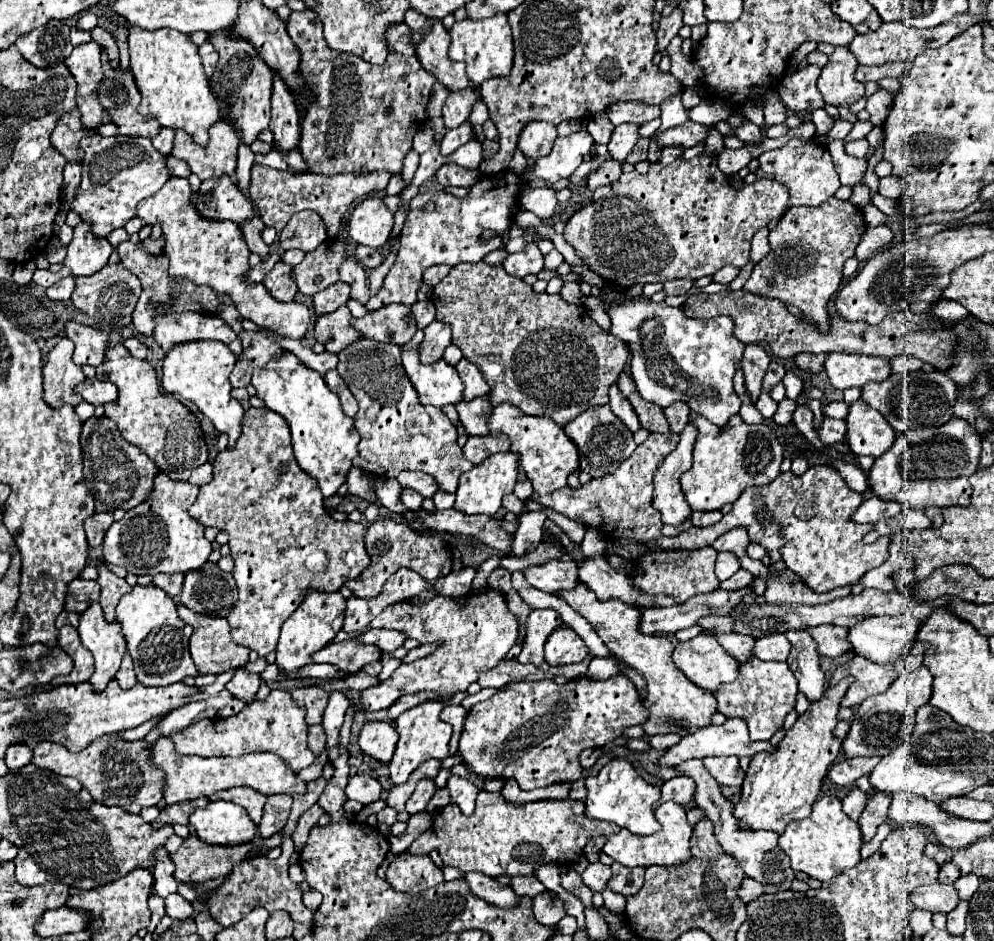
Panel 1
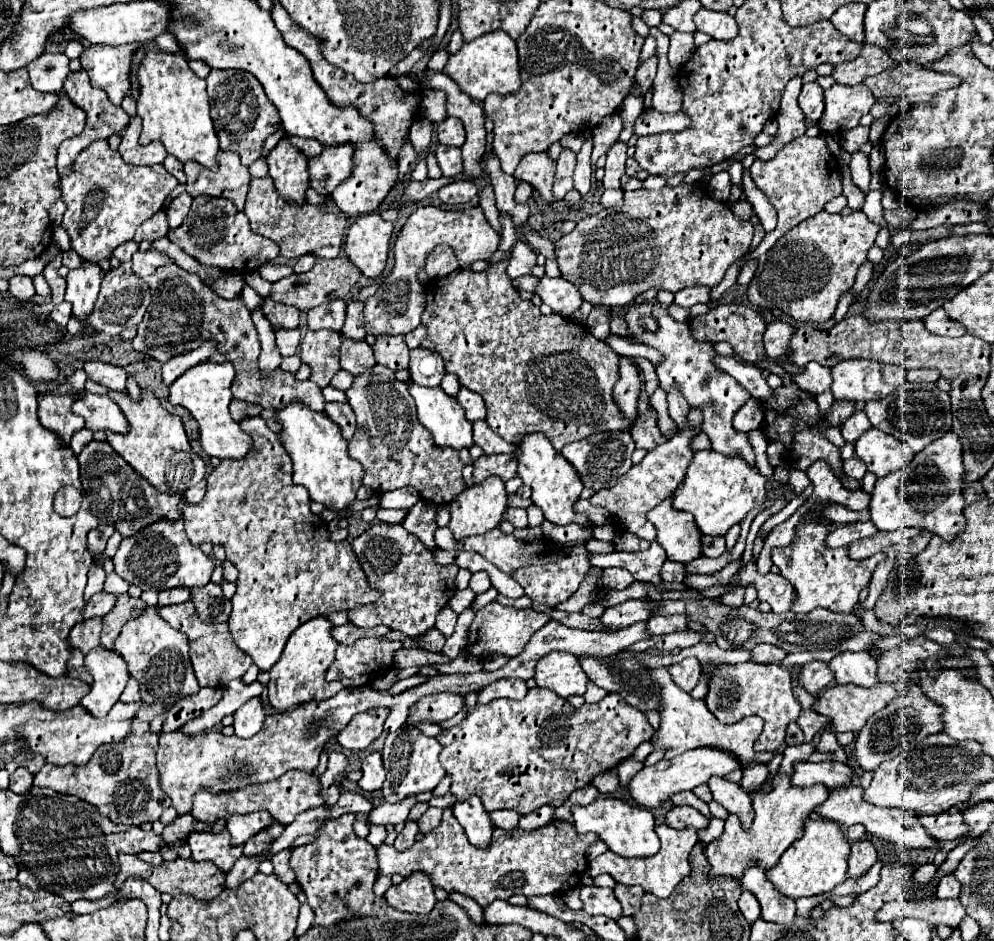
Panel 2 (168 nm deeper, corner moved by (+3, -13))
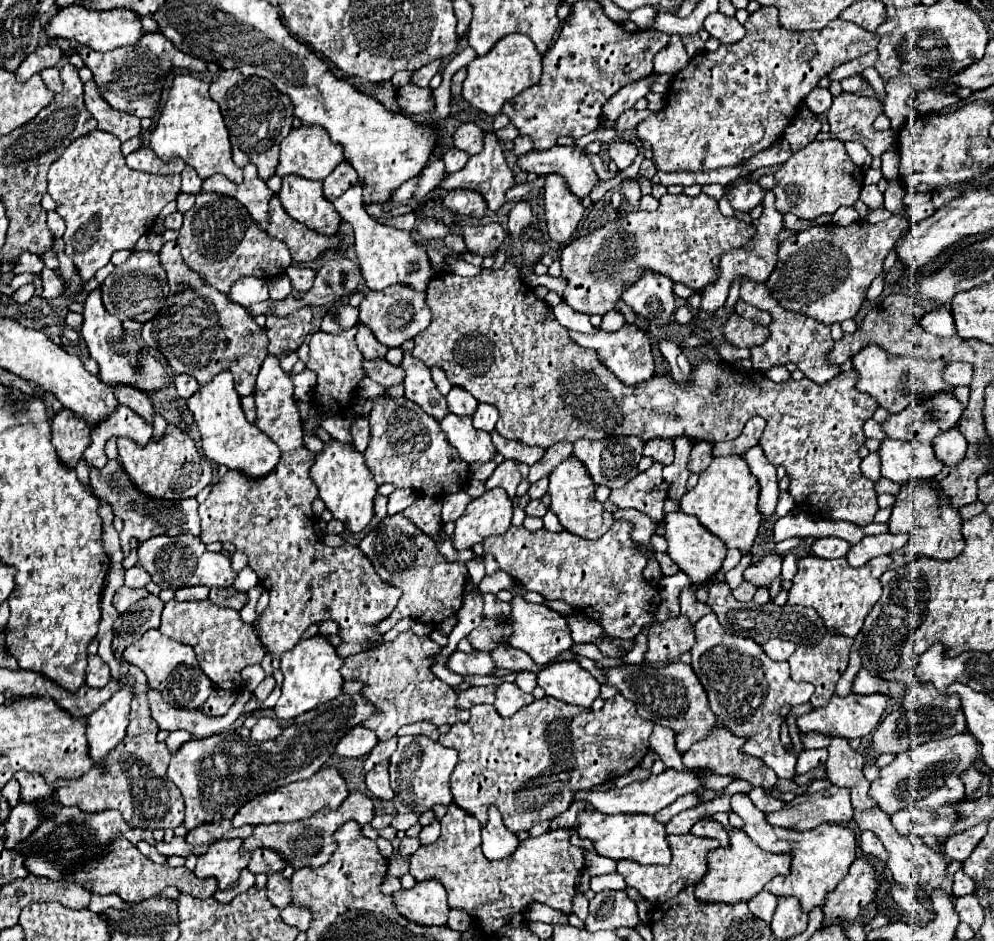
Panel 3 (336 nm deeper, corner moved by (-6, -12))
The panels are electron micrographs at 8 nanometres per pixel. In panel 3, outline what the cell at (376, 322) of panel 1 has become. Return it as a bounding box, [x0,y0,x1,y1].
[401,352,449,422]

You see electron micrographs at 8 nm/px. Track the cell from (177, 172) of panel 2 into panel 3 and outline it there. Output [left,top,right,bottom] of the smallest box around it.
[181,166,203,194]

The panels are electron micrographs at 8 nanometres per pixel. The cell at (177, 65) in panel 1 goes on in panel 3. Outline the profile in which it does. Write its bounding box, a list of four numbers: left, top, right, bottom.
[149,74,243,184]

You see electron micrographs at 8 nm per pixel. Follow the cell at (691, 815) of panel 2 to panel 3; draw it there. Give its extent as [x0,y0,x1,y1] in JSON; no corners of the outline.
[691,820,729,846]

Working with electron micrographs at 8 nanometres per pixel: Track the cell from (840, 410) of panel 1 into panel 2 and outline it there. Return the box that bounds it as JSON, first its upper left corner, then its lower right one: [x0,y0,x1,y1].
[840,411,870,443]

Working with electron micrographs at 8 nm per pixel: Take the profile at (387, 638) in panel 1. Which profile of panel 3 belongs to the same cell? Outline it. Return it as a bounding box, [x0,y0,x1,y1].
[447,652,497,676]

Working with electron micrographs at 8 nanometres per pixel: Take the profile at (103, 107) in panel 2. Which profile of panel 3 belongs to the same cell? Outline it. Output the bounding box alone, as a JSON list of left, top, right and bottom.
[85,82,141,142]

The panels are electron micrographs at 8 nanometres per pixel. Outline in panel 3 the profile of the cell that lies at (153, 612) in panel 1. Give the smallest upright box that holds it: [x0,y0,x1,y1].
[123,630,213,708]

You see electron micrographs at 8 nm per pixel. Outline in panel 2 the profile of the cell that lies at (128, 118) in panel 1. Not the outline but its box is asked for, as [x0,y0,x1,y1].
[120,115,166,165]

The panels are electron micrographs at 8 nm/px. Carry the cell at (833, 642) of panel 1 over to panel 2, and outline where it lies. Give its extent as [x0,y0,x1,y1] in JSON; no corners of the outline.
[828,651,878,687]

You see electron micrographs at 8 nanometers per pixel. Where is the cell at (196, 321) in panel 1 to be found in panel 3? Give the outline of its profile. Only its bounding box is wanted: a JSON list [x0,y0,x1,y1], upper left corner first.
[175,374,197,400]

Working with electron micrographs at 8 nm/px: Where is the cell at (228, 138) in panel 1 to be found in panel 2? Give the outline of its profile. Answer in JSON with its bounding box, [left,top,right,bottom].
[184,151,250,211]

